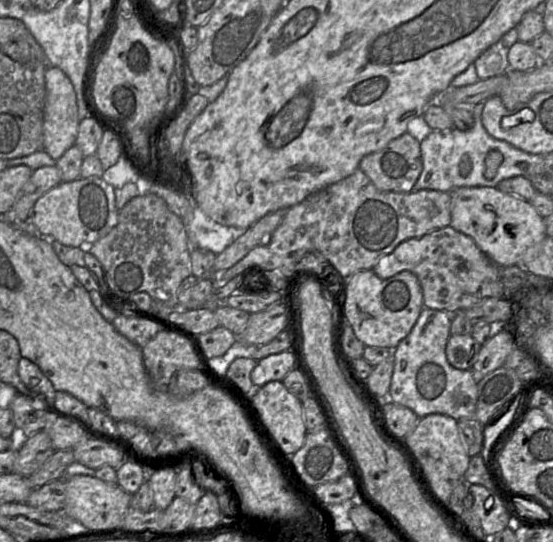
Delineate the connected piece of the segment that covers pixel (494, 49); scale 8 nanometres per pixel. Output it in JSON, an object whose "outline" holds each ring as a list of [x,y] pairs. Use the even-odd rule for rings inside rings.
{"outline":[[[516,27],[506,32],[496,43],[486,49],[475,61],[474,65],[479,80],[498,76],[509,70],[508,52],[518,41]]]}

